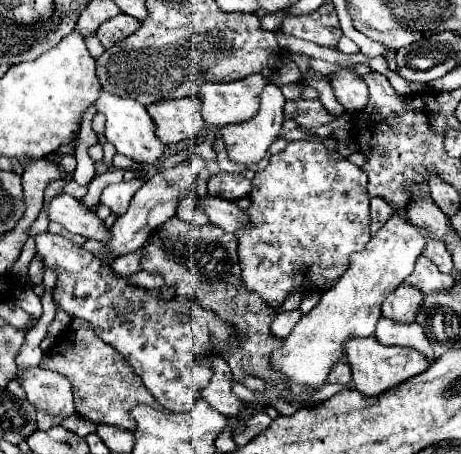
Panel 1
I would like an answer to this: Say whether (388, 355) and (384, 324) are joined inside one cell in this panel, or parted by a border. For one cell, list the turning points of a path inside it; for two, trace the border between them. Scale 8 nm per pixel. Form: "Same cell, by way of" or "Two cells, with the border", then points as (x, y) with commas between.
Two cells, with the border (374, 335), (385, 346), (414, 348), (423, 356), (426, 356), (430, 363)

